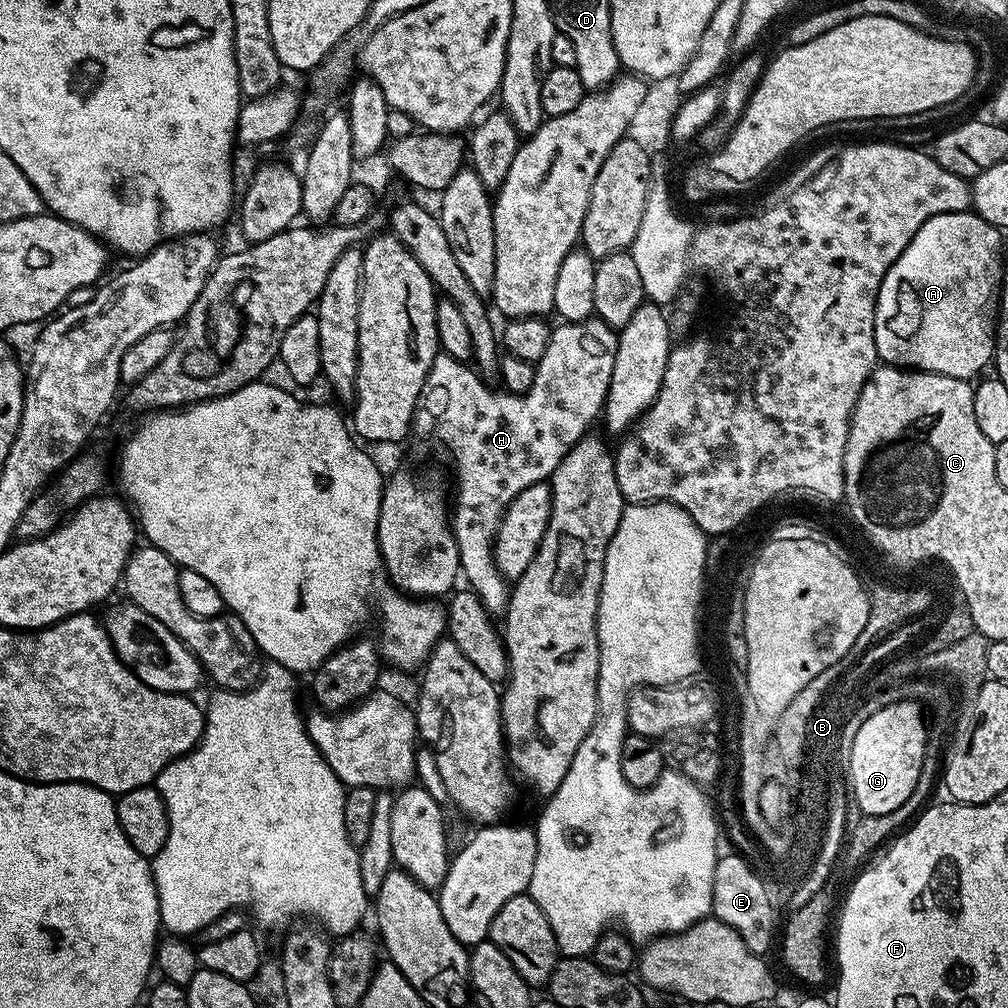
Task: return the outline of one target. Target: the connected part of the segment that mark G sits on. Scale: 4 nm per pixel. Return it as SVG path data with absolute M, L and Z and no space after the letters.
M898 701L870 714L861 722L850 750L847 783L850 785L850 796L858 802L863 815L890 814L920 787L927 734L925 713L914 701Z

